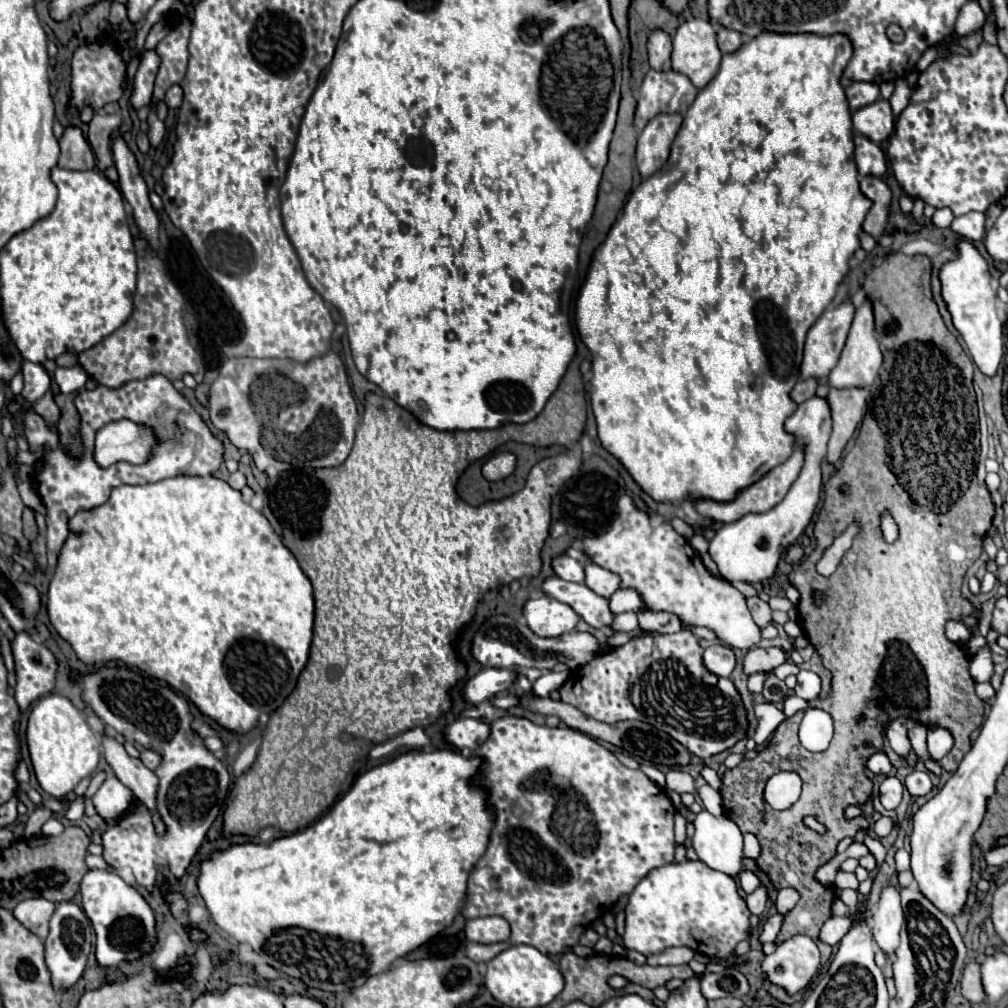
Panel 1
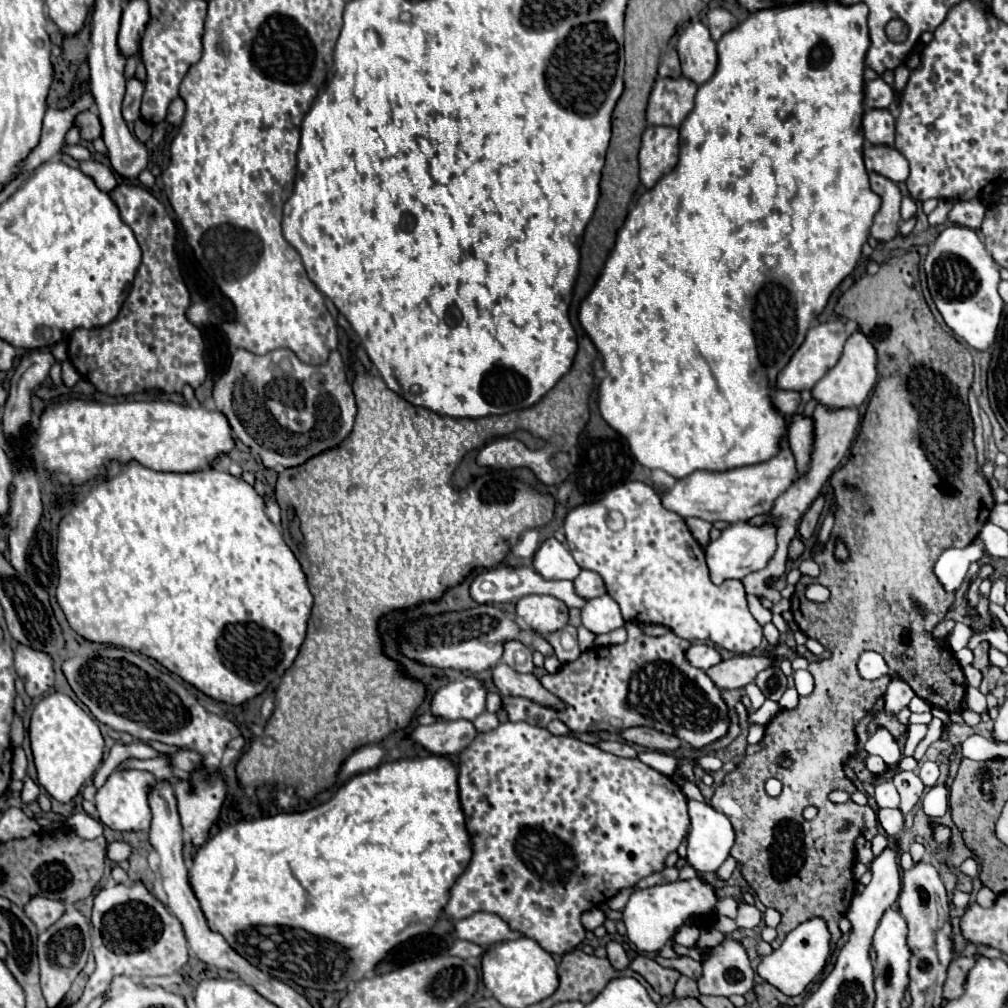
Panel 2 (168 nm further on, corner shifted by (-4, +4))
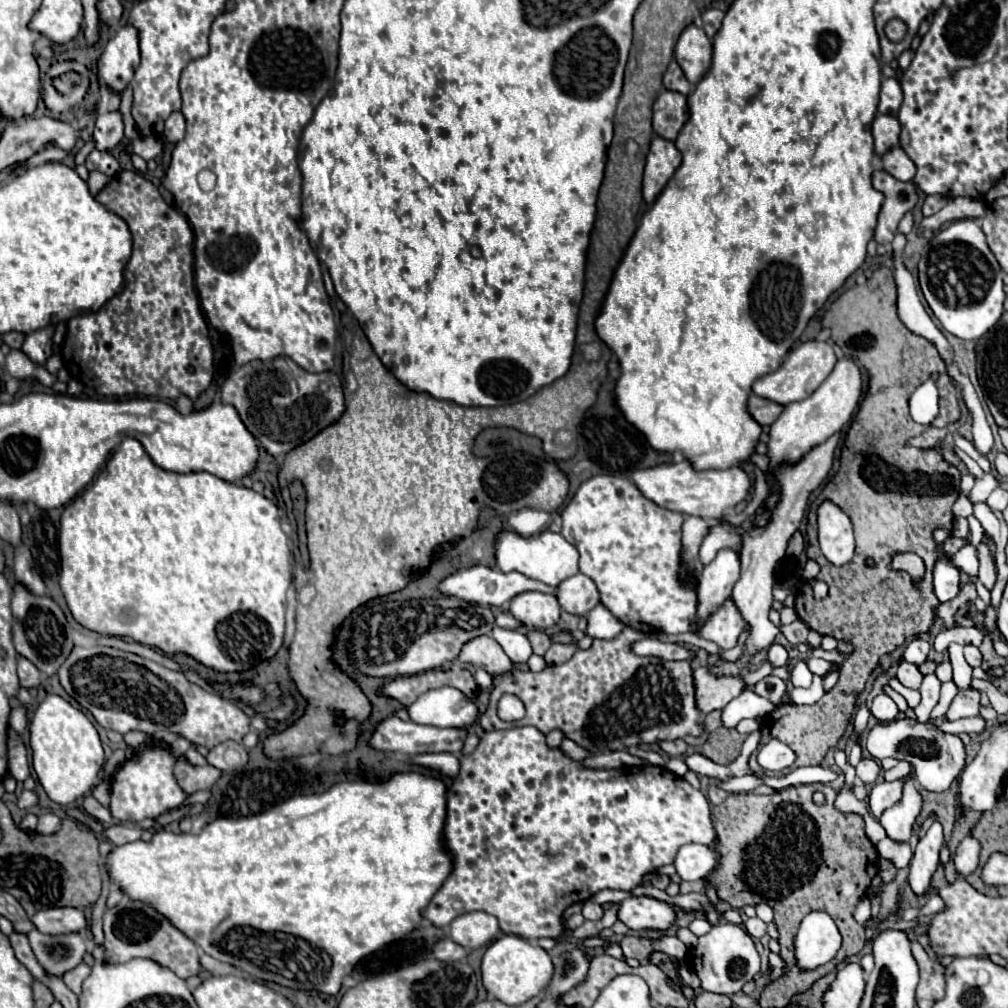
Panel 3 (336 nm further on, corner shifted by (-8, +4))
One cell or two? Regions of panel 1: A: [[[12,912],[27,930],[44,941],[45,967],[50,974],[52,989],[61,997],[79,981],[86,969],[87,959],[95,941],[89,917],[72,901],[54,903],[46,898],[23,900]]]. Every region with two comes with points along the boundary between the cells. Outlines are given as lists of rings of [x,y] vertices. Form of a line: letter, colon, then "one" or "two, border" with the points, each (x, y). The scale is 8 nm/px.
A: two, border (56, 903), (50, 915), (47, 935), (44, 940)

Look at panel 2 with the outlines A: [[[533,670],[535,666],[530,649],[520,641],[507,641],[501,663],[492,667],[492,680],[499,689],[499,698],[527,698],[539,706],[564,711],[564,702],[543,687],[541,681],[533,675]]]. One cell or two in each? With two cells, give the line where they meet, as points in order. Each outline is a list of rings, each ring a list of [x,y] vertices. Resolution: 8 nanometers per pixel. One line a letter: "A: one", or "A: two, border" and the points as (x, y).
A: two, border (502, 660), (513, 670), (521, 673), (532, 673)

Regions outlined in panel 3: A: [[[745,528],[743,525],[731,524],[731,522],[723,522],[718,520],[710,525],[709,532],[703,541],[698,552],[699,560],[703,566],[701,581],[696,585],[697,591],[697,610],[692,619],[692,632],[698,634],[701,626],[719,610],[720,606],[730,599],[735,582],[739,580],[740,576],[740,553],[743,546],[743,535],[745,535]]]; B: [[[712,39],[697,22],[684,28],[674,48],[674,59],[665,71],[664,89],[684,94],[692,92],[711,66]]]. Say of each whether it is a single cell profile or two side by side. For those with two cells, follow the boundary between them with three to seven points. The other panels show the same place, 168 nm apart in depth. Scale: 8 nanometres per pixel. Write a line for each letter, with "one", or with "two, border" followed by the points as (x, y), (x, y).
A: two, border (739, 553), (730, 548), (721, 549), (703, 567)
B: two, border (674, 58), (682, 74), (692, 86)

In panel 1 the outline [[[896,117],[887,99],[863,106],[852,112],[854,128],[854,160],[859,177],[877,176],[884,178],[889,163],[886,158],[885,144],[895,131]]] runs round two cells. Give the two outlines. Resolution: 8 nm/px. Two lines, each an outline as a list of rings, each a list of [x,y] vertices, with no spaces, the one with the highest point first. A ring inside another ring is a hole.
[[[880,98],[878,102],[852,112],[852,127],[855,134],[865,136],[881,145],[892,136],[895,123],[896,117],[887,99]]]
[[[858,134],[854,135],[854,145],[854,160],[859,177],[870,175],[884,178],[889,168],[885,148]]]

